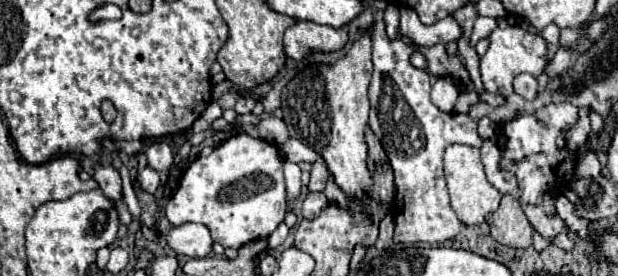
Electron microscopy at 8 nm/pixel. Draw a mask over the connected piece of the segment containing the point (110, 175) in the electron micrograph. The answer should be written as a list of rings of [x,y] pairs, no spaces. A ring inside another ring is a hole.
[[[98,165],[94,169],[94,179],[100,185],[100,189],[104,191],[104,195],[110,197],[112,201],[116,201],[122,195],[122,179],[120,179],[120,173],[112,165],[110,167]]]

